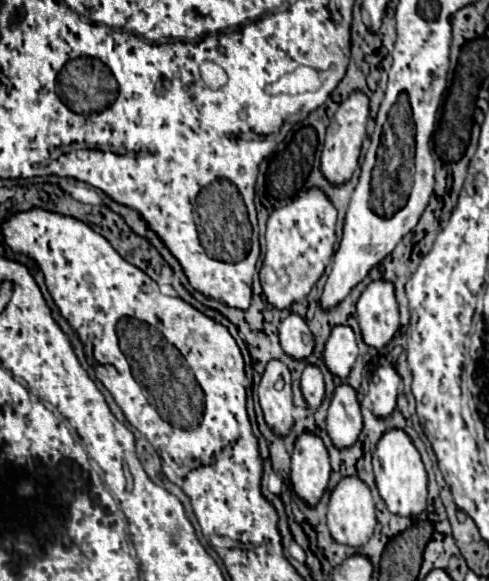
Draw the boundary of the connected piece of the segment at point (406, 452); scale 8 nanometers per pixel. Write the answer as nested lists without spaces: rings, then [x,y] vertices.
[[[390,428],[382,434],[372,458],[372,466],[374,466],[376,486],[390,512],[400,516],[418,516],[420,512],[424,512],[426,496],[428,496],[426,470],[420,452],[416,450],[416,446],[412,444],[410,436],[404,430]]]

